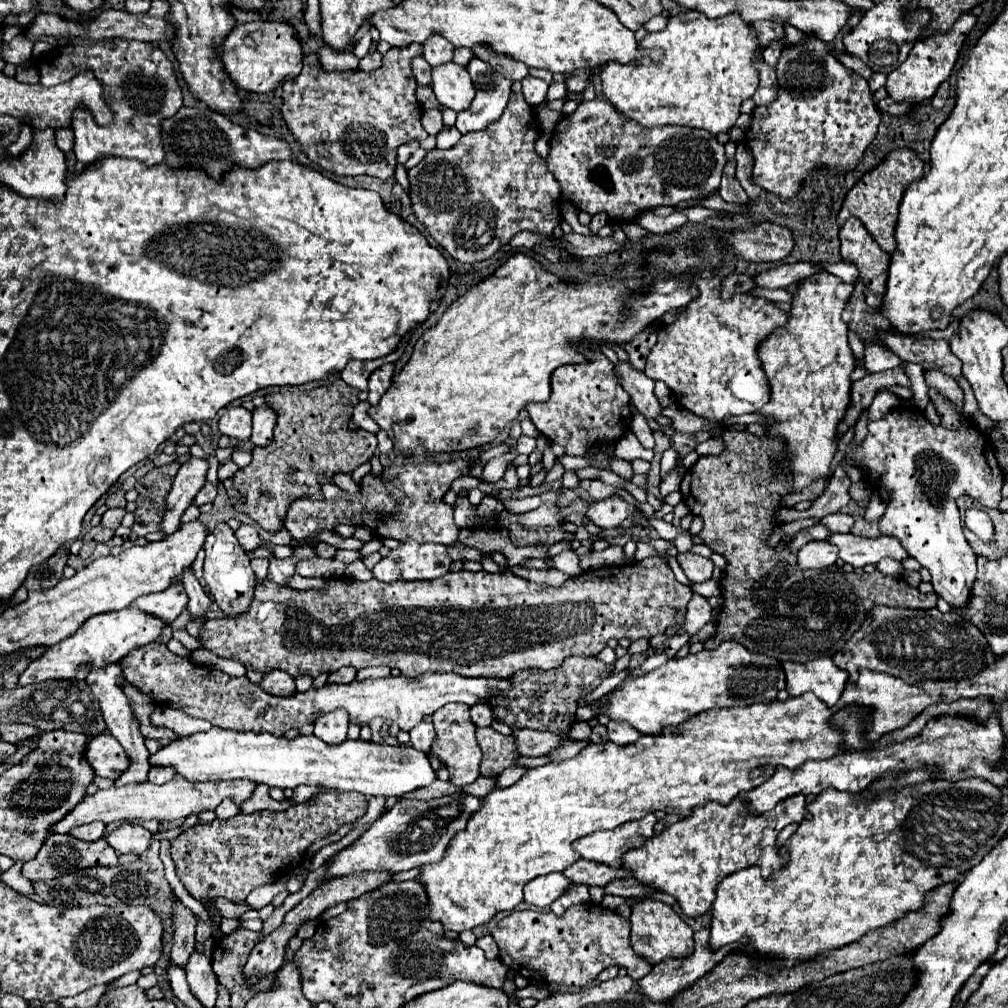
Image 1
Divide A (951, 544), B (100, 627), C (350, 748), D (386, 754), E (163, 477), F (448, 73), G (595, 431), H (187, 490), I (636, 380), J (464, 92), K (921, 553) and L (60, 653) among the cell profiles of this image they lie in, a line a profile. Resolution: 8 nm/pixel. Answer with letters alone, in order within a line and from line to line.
A K
B L
C D
E
F J
G
H
I

